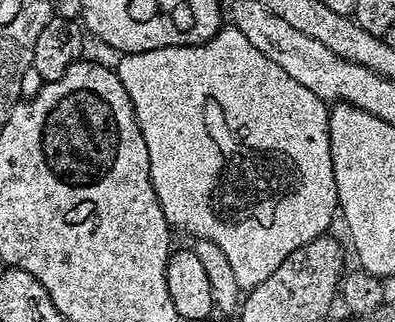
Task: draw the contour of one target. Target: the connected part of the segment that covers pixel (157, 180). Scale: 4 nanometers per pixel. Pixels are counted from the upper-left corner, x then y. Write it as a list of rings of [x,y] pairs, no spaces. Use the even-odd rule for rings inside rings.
[[[231,25],[221,26],[214,37],[204,43],[182,45],[181,47],[167,47],[166,49],[150,49],[142,53],[124,55],[114,69],[116,76],[122,81],[126,93],[132,102],[136,120],[140,126],[142,137],[146,141],[146,153],[150,161],[150,181],[158,201],[162,205],[162,213],[166,217],[169,228],[181,227],[184,231],[196,235],[197,240],[209,239],[226,253],[230,266],[234,268],[234,277],[238,277],[238,285],[242,289],[251,289],[262,285],[294,249],[302,249],[310,241],[325,234],[329,230],[332,218],[337,218],[338,204],[336,201],[336,182],[334,181],[334,165],[330,157],[330,133],[328,132],[329,104],[319,99],[306,85],[300,85],[274,61],[270,61],[242,33]]]

